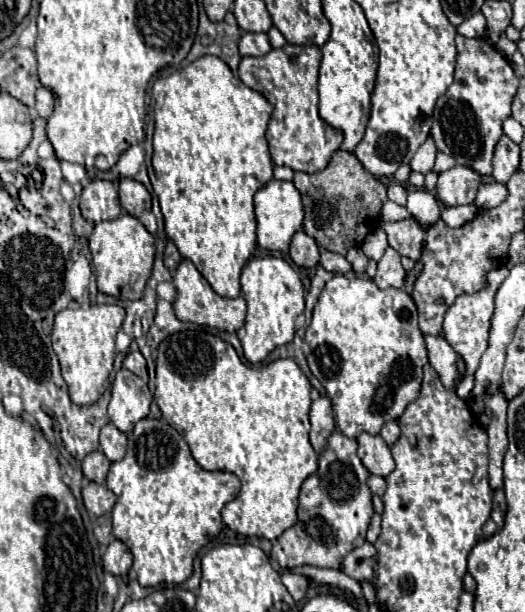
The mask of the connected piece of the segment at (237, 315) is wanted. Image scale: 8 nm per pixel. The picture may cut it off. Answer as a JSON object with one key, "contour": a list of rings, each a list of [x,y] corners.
{"contour":[[[182,260],[176,274],[174,274],[174,286],[178,290],[176,302],[174,302],[174,312],[176,318],[182,322],[194,322],[200,326],[210,326],[218,328],[222,332],[238,332],[244,326],[246,318],[246,300],[242,296],[238,298],[222,298],[216,292],[212,292],[210,284],[204,280],[204,276],[196,270],[196,266],[190,260]]]}

